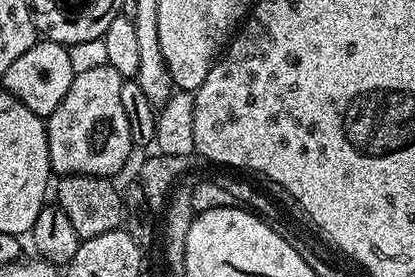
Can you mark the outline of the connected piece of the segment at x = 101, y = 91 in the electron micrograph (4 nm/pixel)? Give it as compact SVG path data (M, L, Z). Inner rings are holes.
M109 64L94 67L92 71L74 73L63 103L59 103L45 121L49 168L54 174L74 173L107 178L120 174L135 149L119 96L122 80L119 71Z

